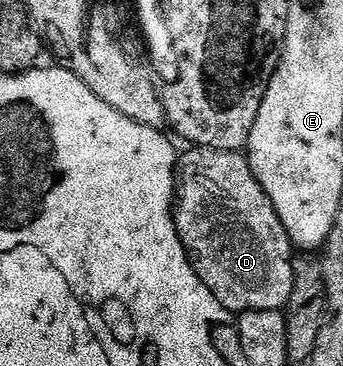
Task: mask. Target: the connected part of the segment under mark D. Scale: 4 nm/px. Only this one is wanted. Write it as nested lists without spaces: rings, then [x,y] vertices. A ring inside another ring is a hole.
[[[192,146],[178,156],[177,159],[177,202],[173,207],[175,216],[175,228],[181,237],[181,245],[187,254],[187,260],[193,265],[197,277],[205,281],[209,293],[217,297],[217,301],[226,311],[242,313],[244,311],[283,311],[287,306],[289,297],[293,293],[293,244],[289,233],[285,233],[285,225],[281,225],[281,217],[277,217],[277,209],[273,209],[273,201],[261,189],[257,177],[251,168],[251,162],[247,160],[246,154],[237,151],[222,151],[221,149],[209,149],[208,147]]]

